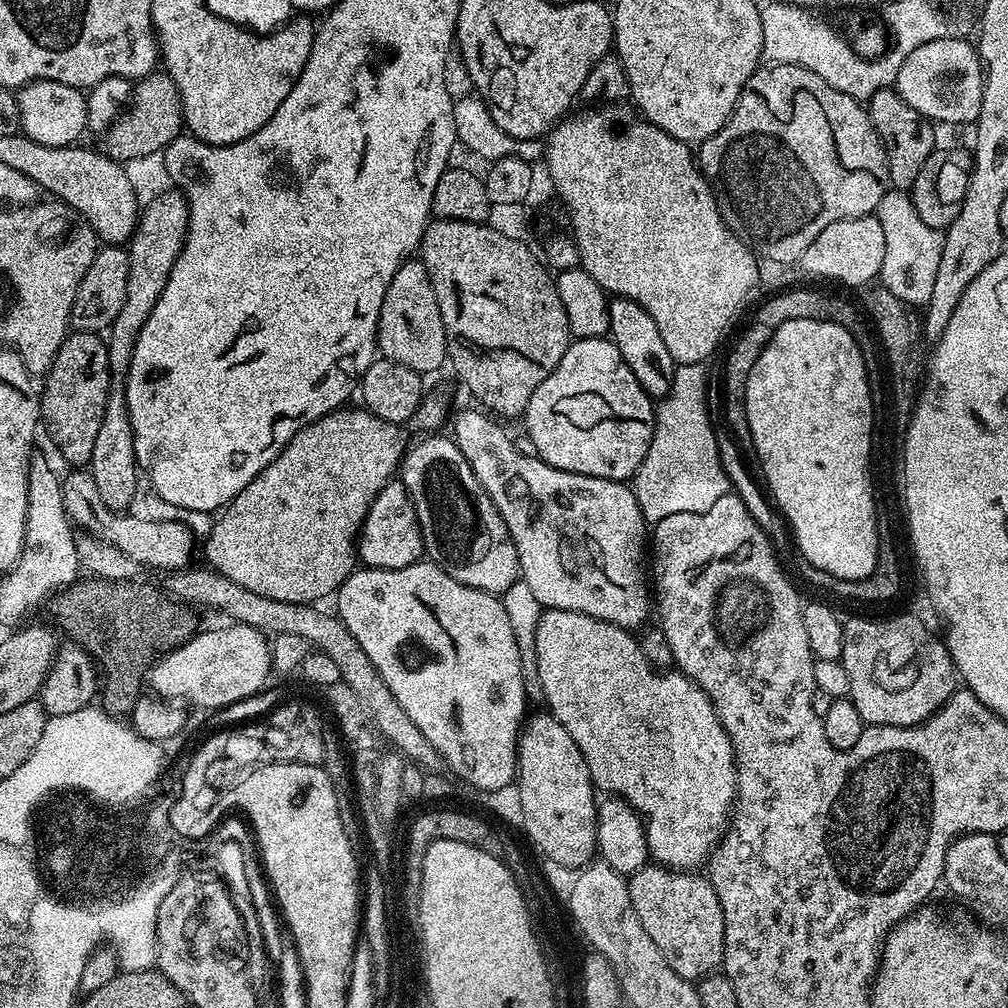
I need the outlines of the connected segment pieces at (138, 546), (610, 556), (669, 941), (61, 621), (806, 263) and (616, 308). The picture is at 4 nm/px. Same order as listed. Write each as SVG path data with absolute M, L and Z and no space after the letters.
M72 470L67 477L63 477L60 489L62 502L66 506L66 514L77 529L83 530L91 536L97 536L106 543L118 549L121 557L137 560L140 564L149 564L152 568L161 568L161 573L179 572L193 563L192 532L176 520L170 522L154 522L145 520L143 515L115 512L102 502L98 494L98 486L94 486L91 471Z
M471 407L451 417L450 432L466 462L470 462L470 470L474 470L486 494L490 494L494 506L498 506L498 514L502 514L510 530L518 554L522 584L524 580L529 594L544 610L557 608L581 612L599 620L608 620L619 628L639 629L648 612L650 616L650 584L646 579L645 565L644 568L640 565L646 560L646 521L631 487L618 480L558 470L537 455L522 454L516 448L516 440L504 433L502 425L495 424L500 422L487 411Z
M649 862L643 868L627 877L630 890L630 902L634 902L634 910L650 938L654 938L654 946L662 950L666 962L683 980L699 981L701 978L715 973L724 963L724 919L722 906L718 902L718 894L714 894L714 886L707 875L697 874L692 870L665 868L663 864Z
M80 578L51 597L55 627L61 633L64 631L71 643L80 645L102 673L98 704L107 716L131 717L153 664L198 631L196 616L192 613L195 611L156 588L148 584L131 584L127 578Z
M875 215L859 216L849 220L834 222L834 226L826 226L798 261L812 276L821 276L824 280L837 280L840 284L871 285L879 277L882 258L886 254L886 238L882 234L882 226Z
M621 296L609 299L608 313L608 336L616 345L618 354L622 354L626 366L630 366L630 371L634 378L638 378L642 390L646 390L650 397L662 398L670 390L677 363L670 358L670 350L666 350L666 342L662 342L662 334L658 334L658 325L654 323L654 318L650 318L650 314L646 314L646 310L638 306L638 302Z

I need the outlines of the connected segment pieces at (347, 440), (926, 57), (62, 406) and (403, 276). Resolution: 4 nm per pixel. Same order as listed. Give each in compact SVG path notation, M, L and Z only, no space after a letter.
M357 406L345 407L343 410L330 412L321 420L315 420L310 426L298 430L294 438L278 455L270 466L266 466L256 477L226 507L213 519L212 528L207 536L203 537L204 556L207 567L213 568L216 572L221 572L230 580L238 582L238 586L246 586L246 590L254 590L254 594L262 594L262 598L270 598L274 602L290 602L291 604L316 604L324 602L342 587L346 578L358 567L358 537L360 528L364 525L366 514L378 498L382 486L386 486L388 481L397 475L400 461L404 458L404 453L409 447L410 440L404 437L405 429L394 422L386 422L378 418L374 413Z
M943 36L918 46L918 50L910 50L898 70L894 87L902 102L914 106L927 120L972 126L982 110L985 71L977 45L959 40L958 36Z
M73 331L62 342L42 383L42 420L60 452L72 466L87 465L94 450L110 387L105 341L94 332Z
M409 258L394 274L386 298L382 298L382 310L376 323L376 347L383 359L421 374L436 372L443 364L445 367L448 343L442 310L438 310L438 298L434 298L434 286L423 260Z

